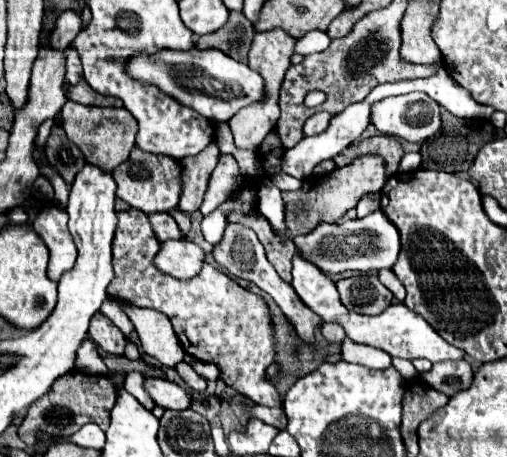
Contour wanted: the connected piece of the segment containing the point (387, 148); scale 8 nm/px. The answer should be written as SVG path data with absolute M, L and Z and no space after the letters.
M372 136L366 140L360 140L352 146L348 146L348 150L342 150L334 162L338 168L348 166L354 158L364 156L364 154L380 154L386 160L388 166L388 174L396 174L398 172L398 164L404 156L404 150L400 146L400 142L394 136Z

